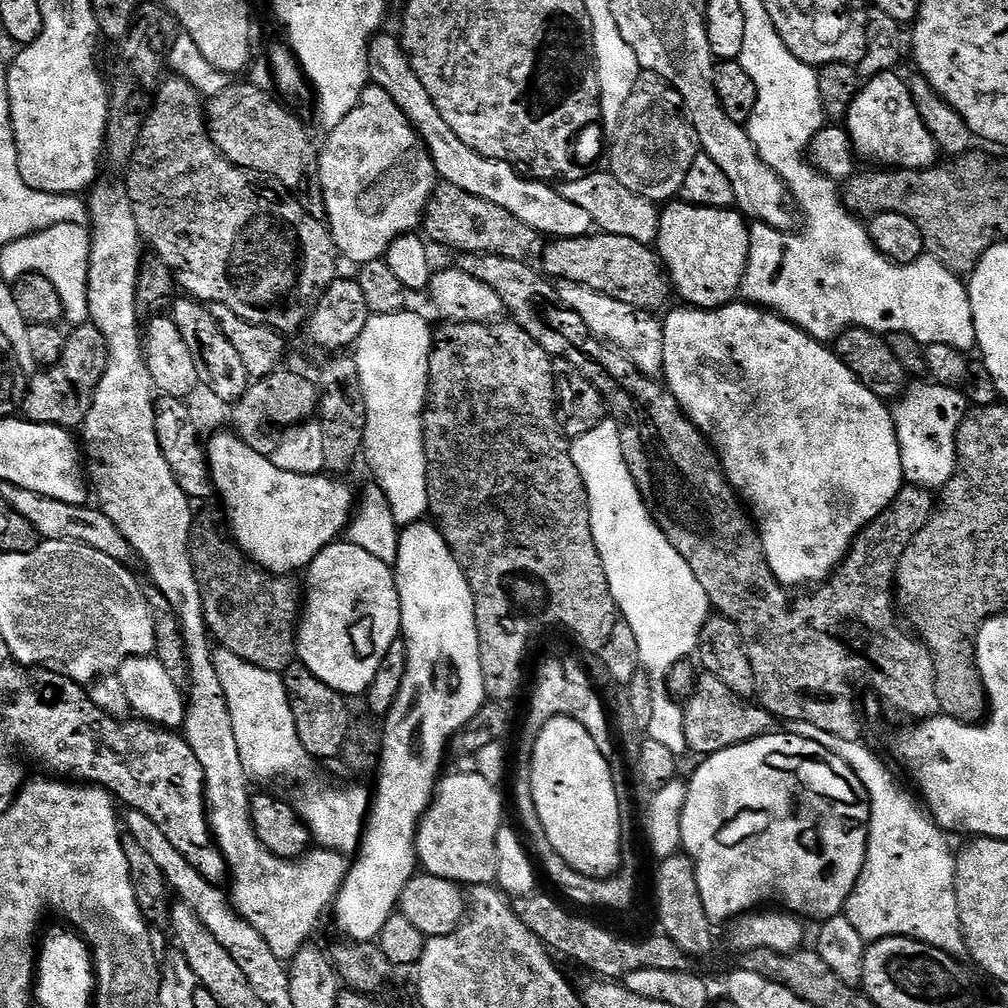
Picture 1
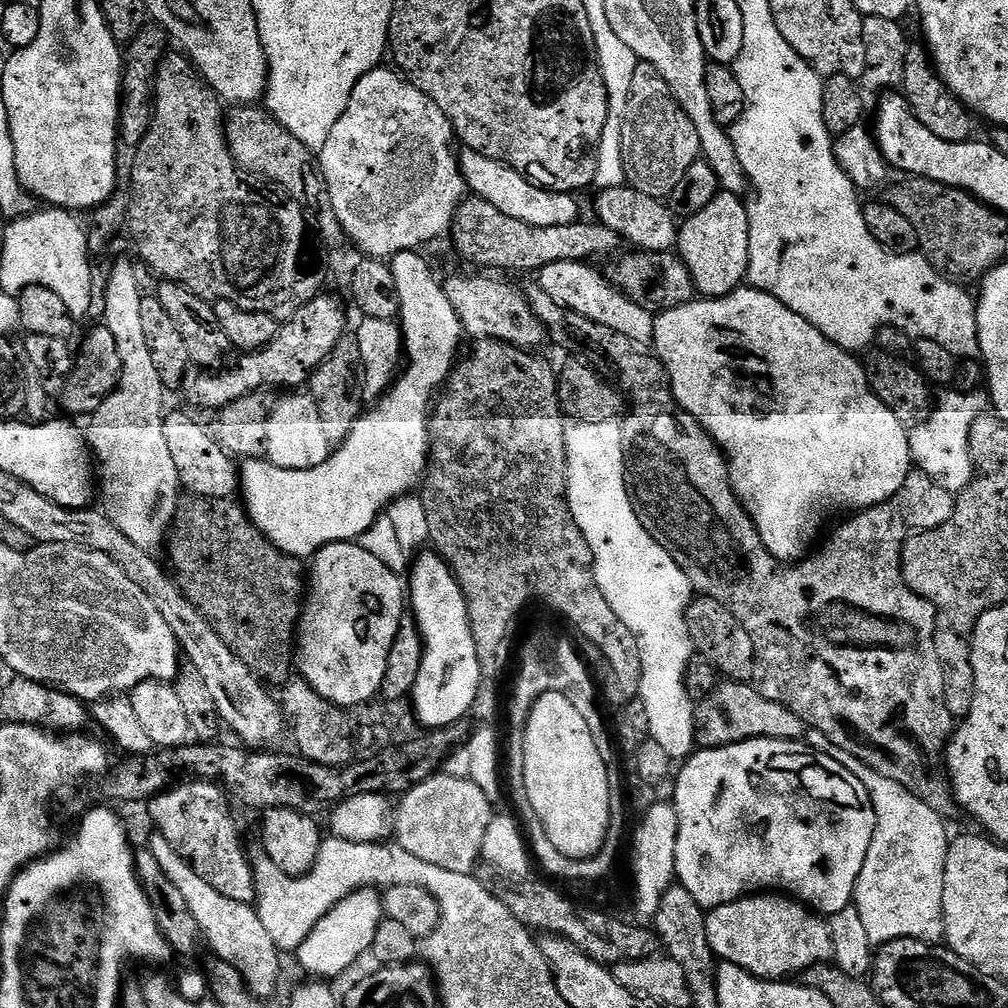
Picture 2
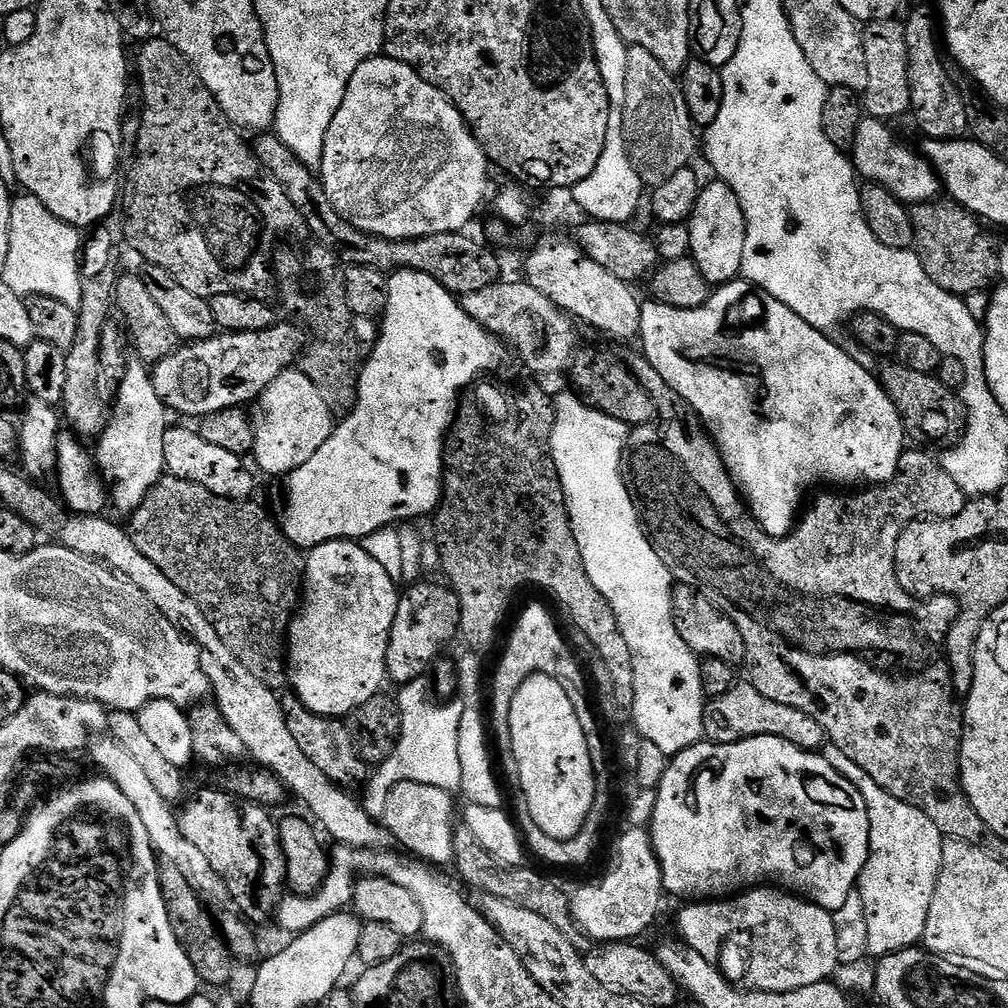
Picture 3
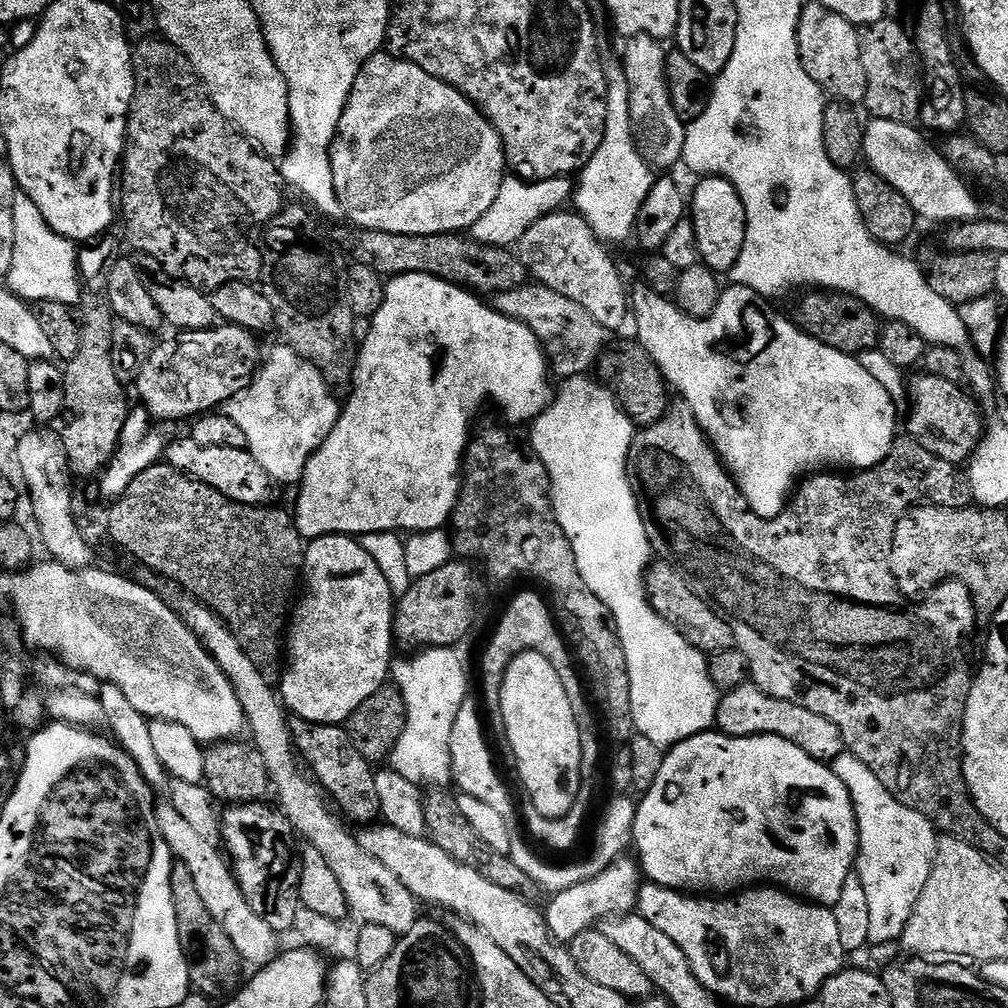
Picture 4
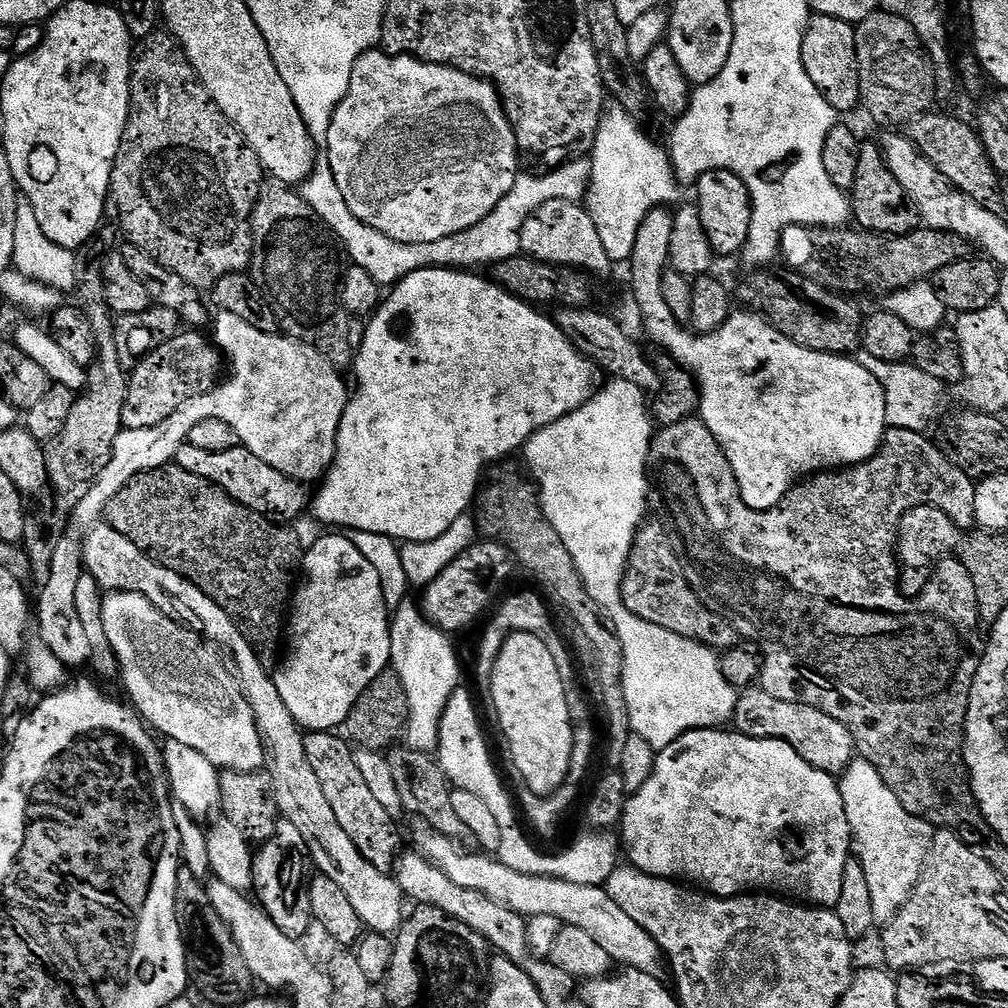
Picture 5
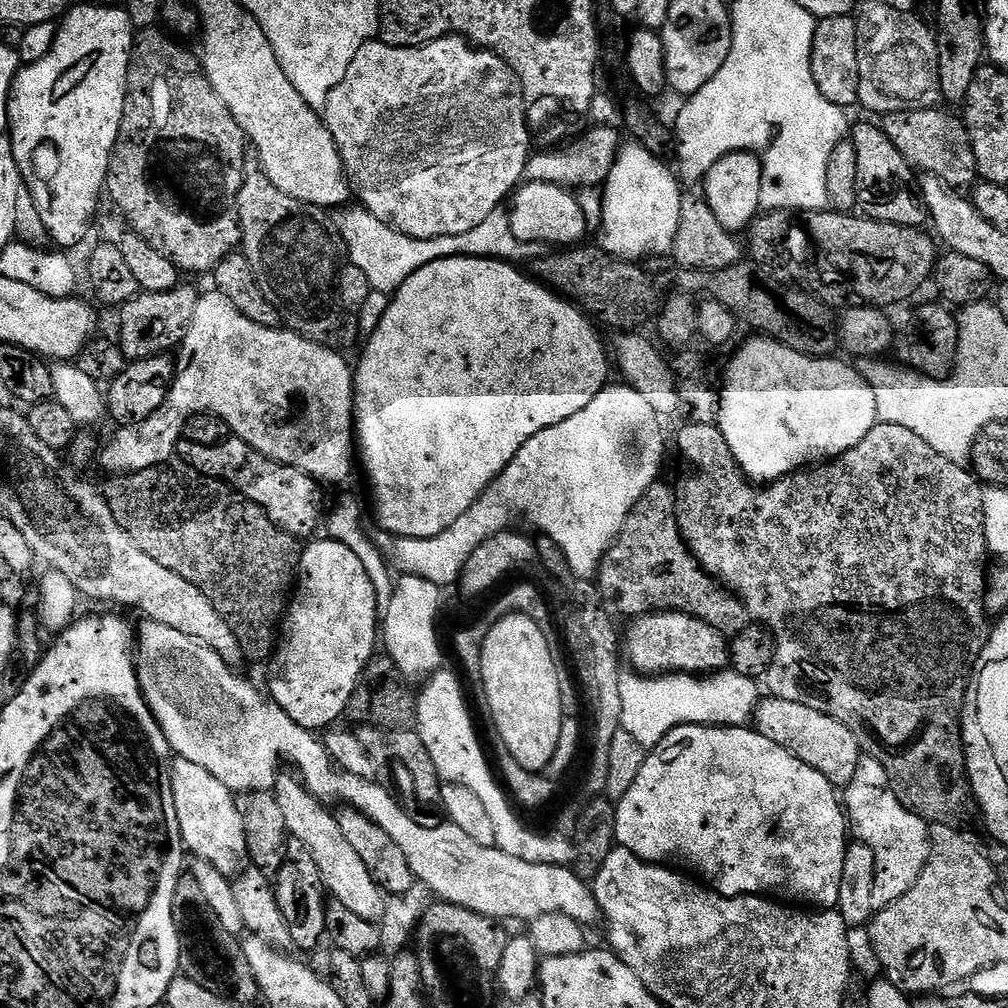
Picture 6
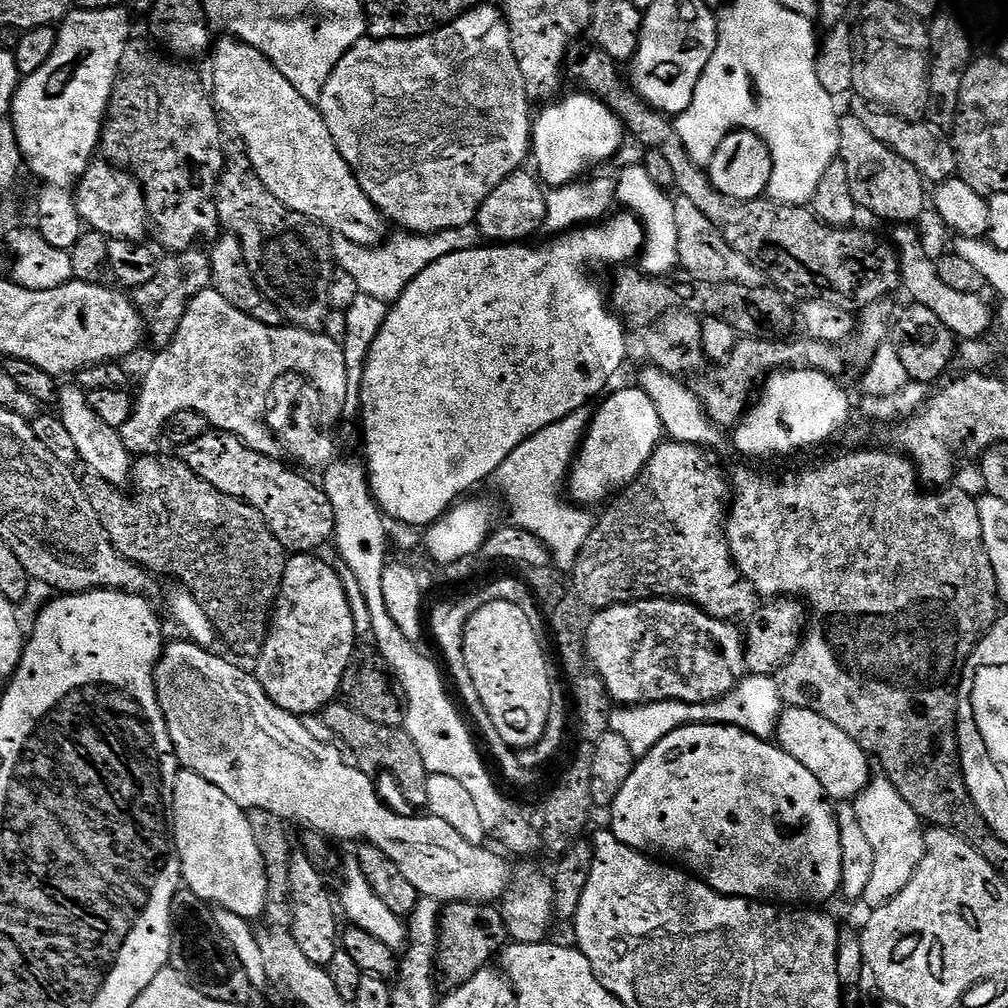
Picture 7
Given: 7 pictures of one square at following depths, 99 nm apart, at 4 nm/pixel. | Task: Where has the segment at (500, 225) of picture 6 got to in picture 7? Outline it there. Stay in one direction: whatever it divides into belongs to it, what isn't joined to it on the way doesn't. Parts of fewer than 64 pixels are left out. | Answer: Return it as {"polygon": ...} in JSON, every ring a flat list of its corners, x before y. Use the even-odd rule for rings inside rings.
{"polygon":[[479,227,451,228,431,234,396,234,387,242,375,248,348,246,338,256,338,264,345,272,349,272,360,284,360,291,374,298,387,302,395,302,406,288,410,286,426,266,438,262,438,258,446,258,446,254,454,254,462,250,470,250,481,243,482,233]]}

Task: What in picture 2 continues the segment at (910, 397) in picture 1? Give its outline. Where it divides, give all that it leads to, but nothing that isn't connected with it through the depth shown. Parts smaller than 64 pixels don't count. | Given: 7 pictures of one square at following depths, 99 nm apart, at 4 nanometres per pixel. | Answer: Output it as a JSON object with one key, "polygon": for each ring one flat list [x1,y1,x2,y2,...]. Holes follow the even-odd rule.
{"polygon":[[955,390,941,392,944,393,938,396,931,411,908,432,908,446,912,451,913,465,919,471,930,474,930,478,934,478,938,486,946,486,946,490,958,494,974,479,972,458,968,455,968,431,982,415,983,408,980,407,986,404,986,400,980,394]]}

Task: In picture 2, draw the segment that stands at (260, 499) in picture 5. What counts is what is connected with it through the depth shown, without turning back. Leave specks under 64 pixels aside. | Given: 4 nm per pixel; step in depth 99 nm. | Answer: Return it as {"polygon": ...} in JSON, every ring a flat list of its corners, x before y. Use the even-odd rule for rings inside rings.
{"polygon":[[169,411,164,418,162,438,166,438,166,447,174,461,174,470,178,470,181,489,185,493,202,498,227,500,237,495,240,486,240,473,233,457,218,446,211,431,204,428,192,416,184,412]]}

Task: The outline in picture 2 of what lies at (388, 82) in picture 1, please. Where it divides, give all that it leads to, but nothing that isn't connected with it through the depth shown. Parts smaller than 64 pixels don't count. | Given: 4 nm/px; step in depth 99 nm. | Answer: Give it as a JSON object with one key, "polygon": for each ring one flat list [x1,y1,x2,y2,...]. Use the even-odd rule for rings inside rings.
{"polygon":[[461,151,458,159,467,191,471,195,481,196,486,202,490,202,490,206,498,206,502,214,510,214,510,218,518,218,518,222,526,222,530,226,566,226,577,223,581,219,575,195,539,188,510,166,486,158,477,152]]}

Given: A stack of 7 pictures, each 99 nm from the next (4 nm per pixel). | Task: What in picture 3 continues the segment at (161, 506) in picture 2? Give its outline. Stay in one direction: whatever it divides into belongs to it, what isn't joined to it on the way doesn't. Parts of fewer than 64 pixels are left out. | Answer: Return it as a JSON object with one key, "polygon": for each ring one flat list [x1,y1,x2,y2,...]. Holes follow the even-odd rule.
{"polygon":[[143,362,129,363,119,380,116,406,114,402,111,419,95,441,94,459,103,475,114,508,116,504,118,511,131,514,166,474,162,438,164,431,170,427,170,412,164,407,162,398,158,398,158,390,154,390,149,365]]}

